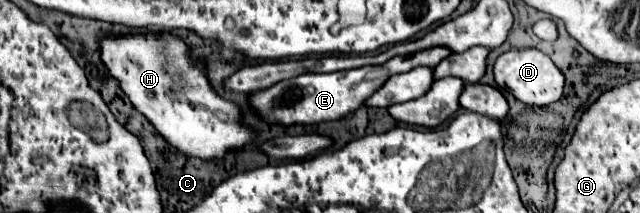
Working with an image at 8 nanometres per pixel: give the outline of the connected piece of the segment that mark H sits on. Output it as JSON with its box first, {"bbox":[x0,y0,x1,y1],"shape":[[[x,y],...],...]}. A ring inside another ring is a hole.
{"bbox":[100,35,256,159],"shape":[[[126,35],[126,37],[106,37],[100,41],[102,61],[108,67],[108,73],[120,81],[122,91],[130,97],[136,111],[140,111],[176,149],[186,155],[200,159],[224,157],[228,151],[240,149],[250,143],[256,135],[252,129],[240,125],[240,111],[234,103],[218,97],[206,79],[206,73],[194,67],[188,57],[188,45],[174,35]]]}

